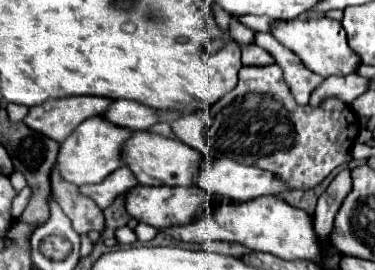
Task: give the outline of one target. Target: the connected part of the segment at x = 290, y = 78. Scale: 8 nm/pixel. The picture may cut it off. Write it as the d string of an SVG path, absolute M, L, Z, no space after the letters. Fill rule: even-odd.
M256 32L254 42L264 48L268 54L272 54L274 62L282 68L284 72L284 82L288 84L294 100L298 104L306 104L310 98L310 92L324 80L322 76L316 76L314 72L310 72L300 58L296 58L296 54L292 54L288 48L284 48L272 34L266 32Z

